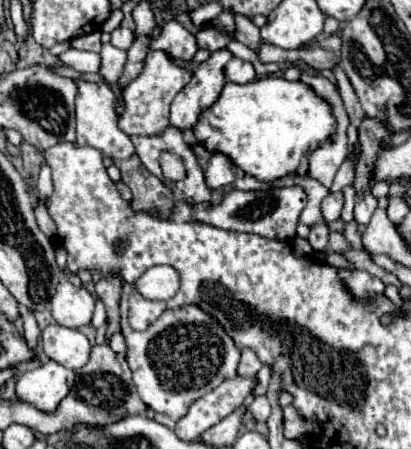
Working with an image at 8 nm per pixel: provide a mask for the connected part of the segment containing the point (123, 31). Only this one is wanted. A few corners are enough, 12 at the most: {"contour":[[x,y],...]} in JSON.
{"contour":[[115,28],[111,44],[129,50],[135,34],[129,28]]}

